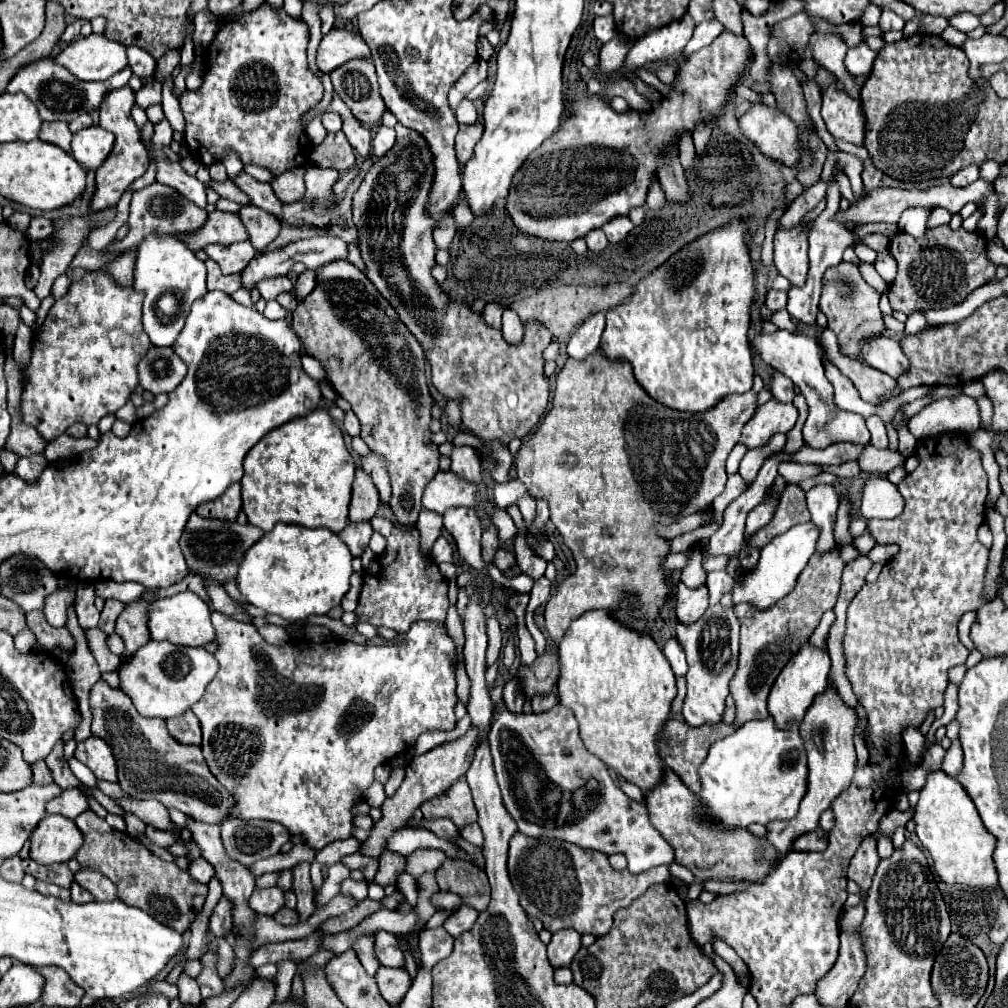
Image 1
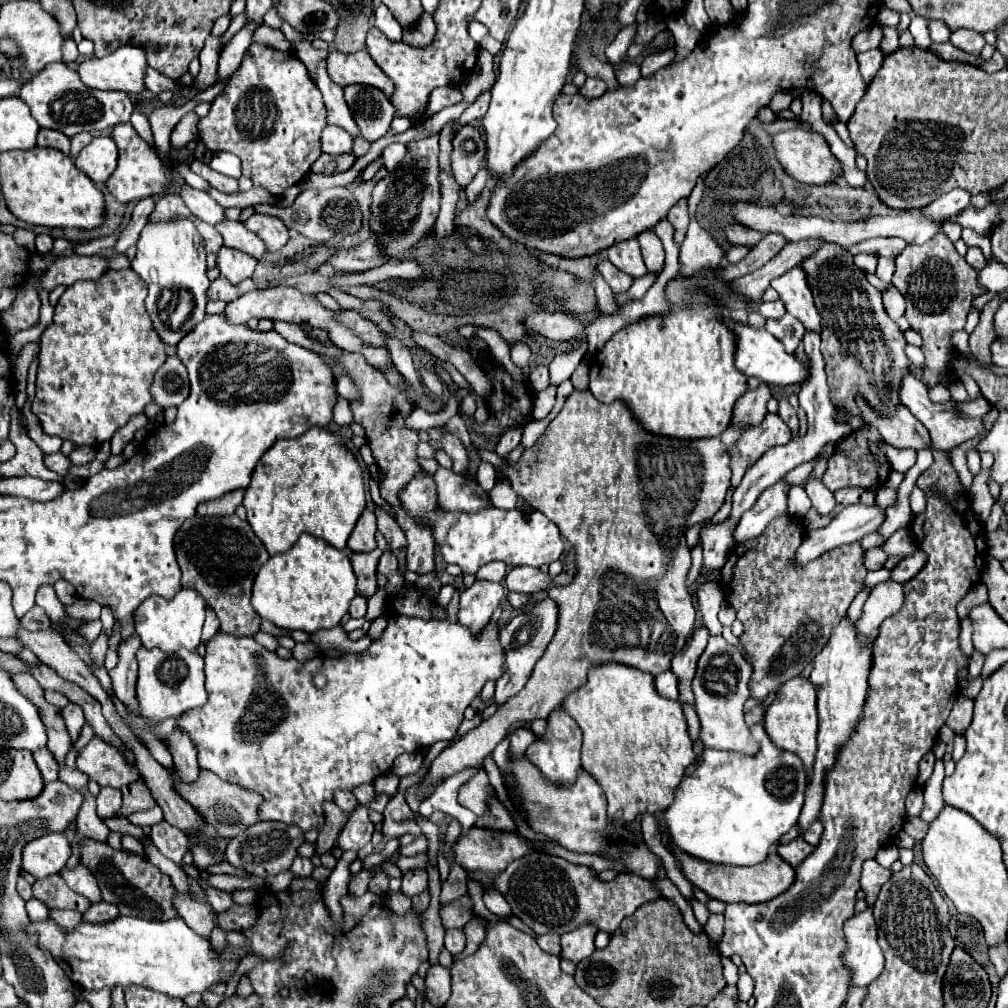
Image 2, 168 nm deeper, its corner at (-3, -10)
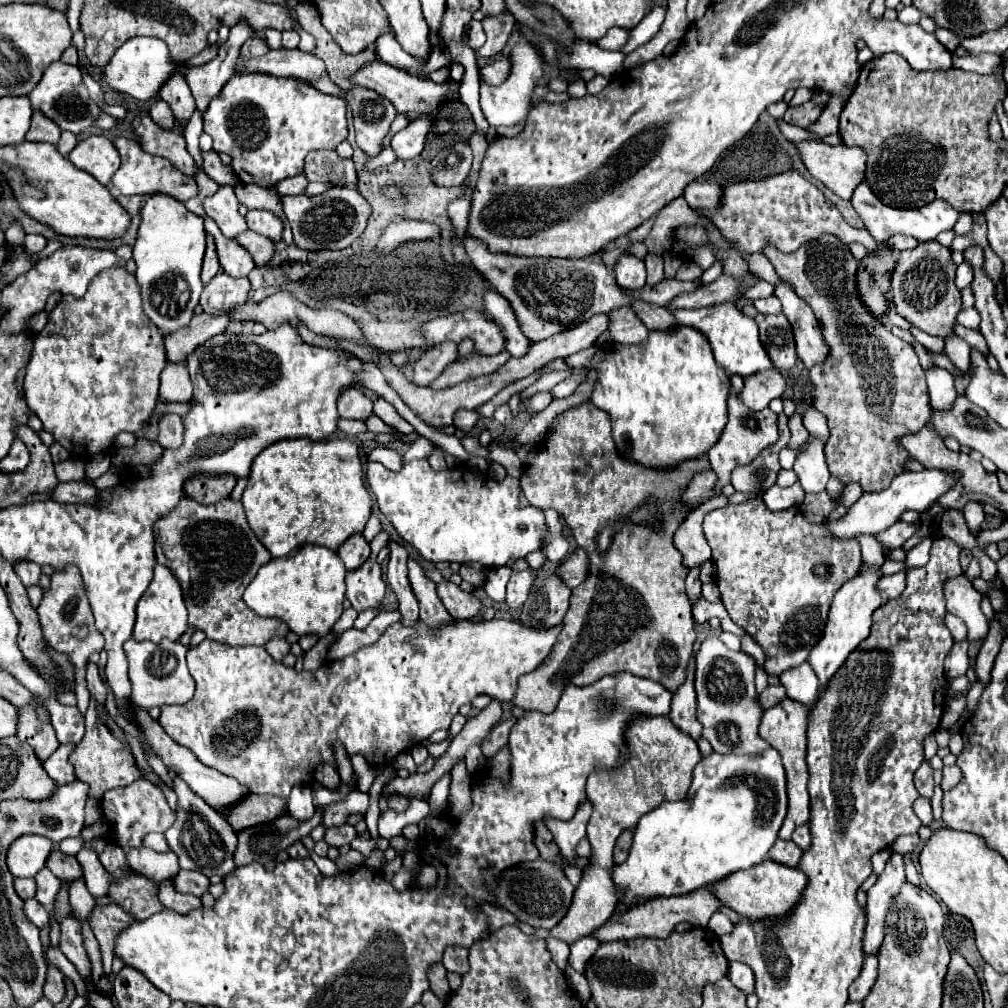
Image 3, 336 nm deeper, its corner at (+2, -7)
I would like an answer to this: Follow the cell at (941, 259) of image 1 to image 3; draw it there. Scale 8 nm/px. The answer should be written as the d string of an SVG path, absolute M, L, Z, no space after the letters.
M936 240L920 242L918 248L900 252L896 268L892 272L892 294L896 312L930 336L950 336L962 306L960 290L954 286L954 276L956 264L952 262L952 252L950 248L940 246Z

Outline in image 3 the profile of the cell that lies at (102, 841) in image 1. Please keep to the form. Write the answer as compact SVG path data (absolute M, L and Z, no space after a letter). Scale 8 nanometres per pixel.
M136 872L128 874L124 880L114 880L108 896L136 920L146 920L164 910L158 900L158 884Z

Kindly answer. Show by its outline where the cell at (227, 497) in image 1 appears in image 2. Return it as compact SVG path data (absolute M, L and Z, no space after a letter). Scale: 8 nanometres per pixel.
M237 489L237 491L231 491L227 495L223 495L221 499L215 499L215 501L207 501L207 503L201 503L197 507L197 515L205 517L225 517L225 515L233 515L235 509L241 505L243 501L243 489Z

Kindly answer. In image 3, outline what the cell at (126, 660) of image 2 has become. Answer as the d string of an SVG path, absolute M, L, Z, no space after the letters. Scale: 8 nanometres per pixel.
M138 708L136 720L138 720L140 728L144 730L144 734L148 736L150 744L154 746L154 750L158 752L158 756L162 758L162 762L168 766L168 770L176 772L176 774L190 786L190 790L196 792L196 796L200 796L208 806L216 808L216 812L224 814L228 808L232 808L232 804L238 804L238 800L244 800L244 796L250 796L250 790L244 788L244 784L240 784L236 778L224 776L222 772L210 768L210 766L204 766L192 752L188 752L188 748L176 744L176 742L164 732L164 728L162 728L156 720L152 720L152 718L148 716L146 710L140 710L140 708Z

